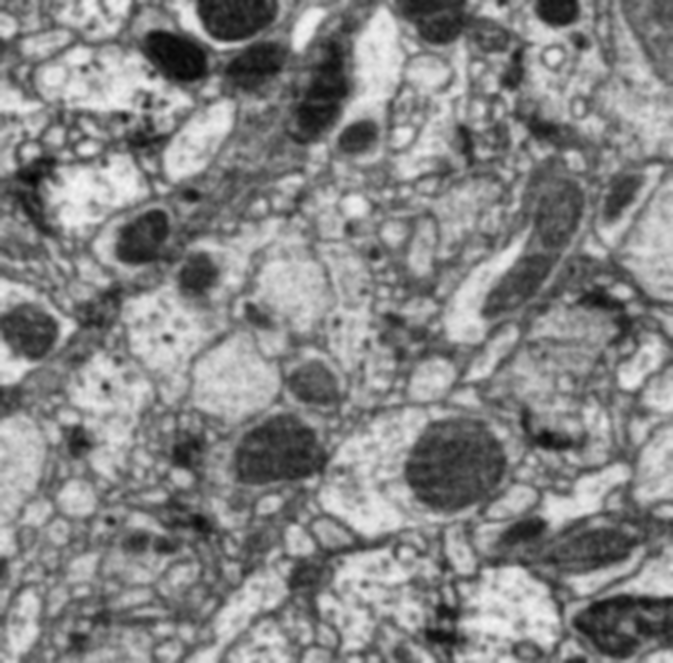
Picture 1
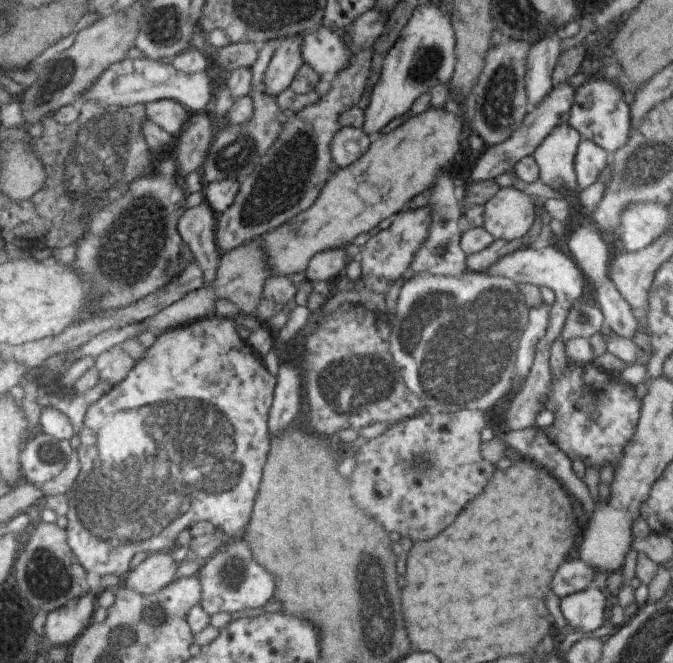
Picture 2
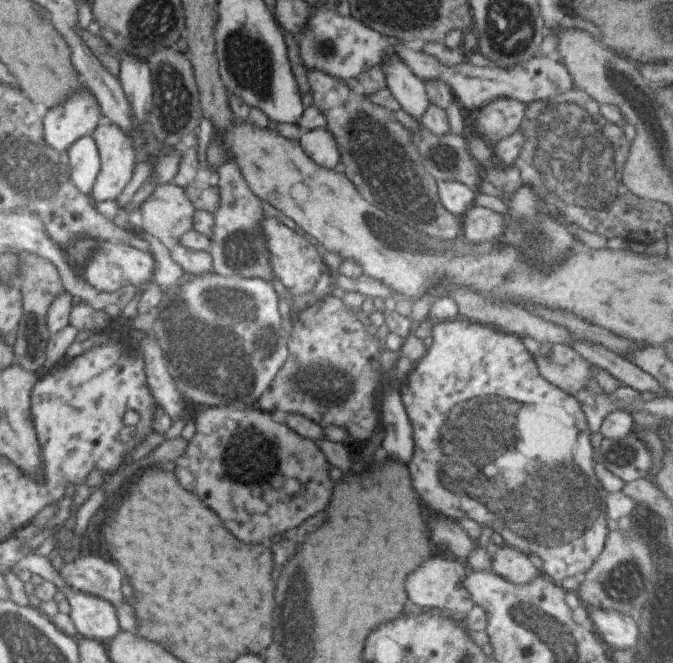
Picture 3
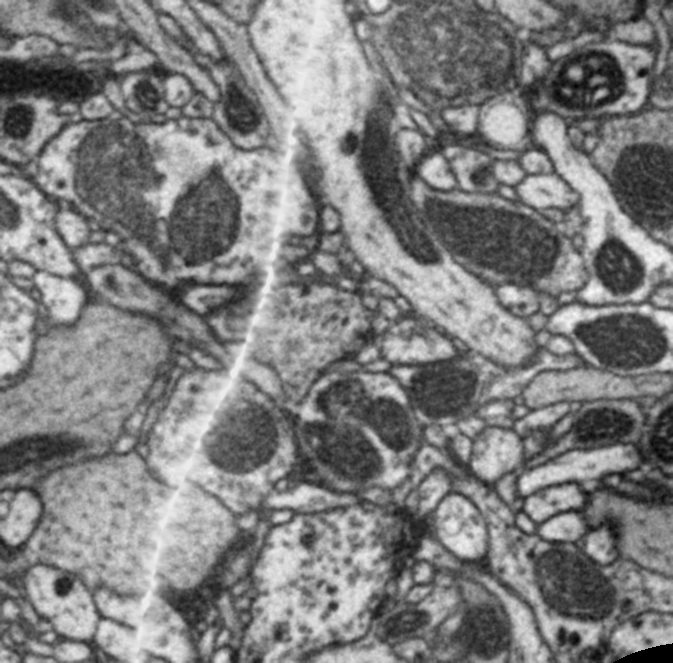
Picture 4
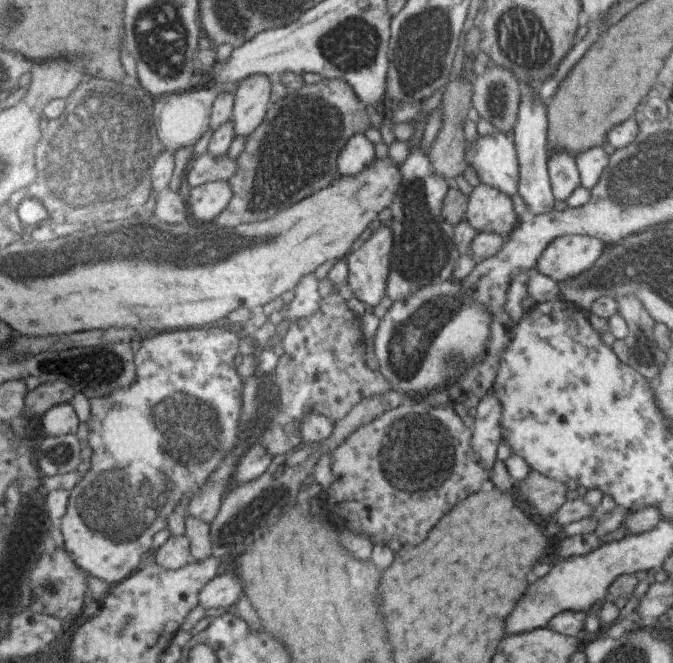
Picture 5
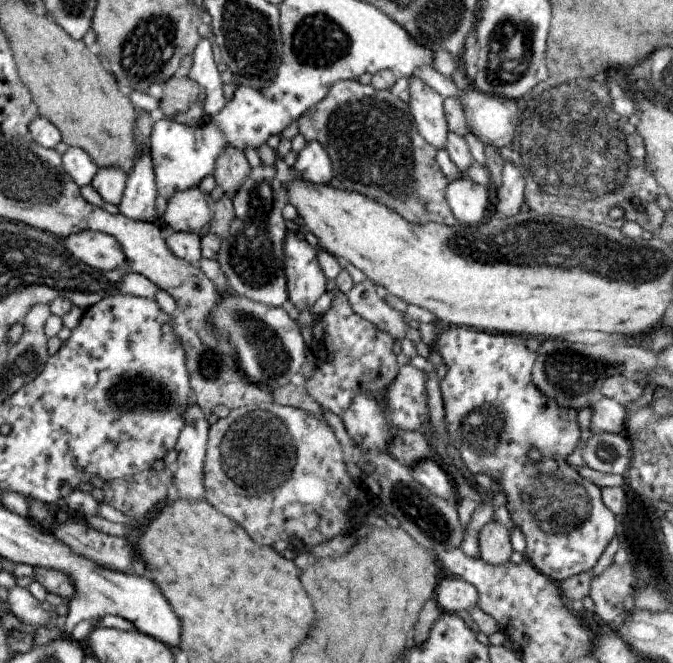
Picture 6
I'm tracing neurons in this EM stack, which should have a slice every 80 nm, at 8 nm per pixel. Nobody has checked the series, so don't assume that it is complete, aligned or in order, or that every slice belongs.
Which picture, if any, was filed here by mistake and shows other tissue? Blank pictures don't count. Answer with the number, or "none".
1

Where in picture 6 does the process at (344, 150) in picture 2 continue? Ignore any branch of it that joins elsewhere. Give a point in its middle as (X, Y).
(311, 163)

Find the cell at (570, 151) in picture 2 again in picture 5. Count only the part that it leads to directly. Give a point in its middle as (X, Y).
(564, 178)

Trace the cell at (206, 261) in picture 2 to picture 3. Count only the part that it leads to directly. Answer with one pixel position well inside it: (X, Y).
(478, 225)

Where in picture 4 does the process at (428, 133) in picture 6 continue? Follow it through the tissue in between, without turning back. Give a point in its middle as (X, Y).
(547, 192)

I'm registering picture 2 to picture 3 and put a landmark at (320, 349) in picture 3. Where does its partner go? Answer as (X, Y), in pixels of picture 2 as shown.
(352, 349)

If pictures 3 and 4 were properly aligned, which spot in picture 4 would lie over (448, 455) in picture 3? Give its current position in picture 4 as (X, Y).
(187, 259)

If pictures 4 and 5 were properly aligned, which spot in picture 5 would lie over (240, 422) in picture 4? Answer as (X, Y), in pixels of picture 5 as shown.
(406, 450)

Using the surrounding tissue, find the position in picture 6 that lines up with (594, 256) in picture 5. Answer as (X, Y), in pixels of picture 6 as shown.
(78, 256)

